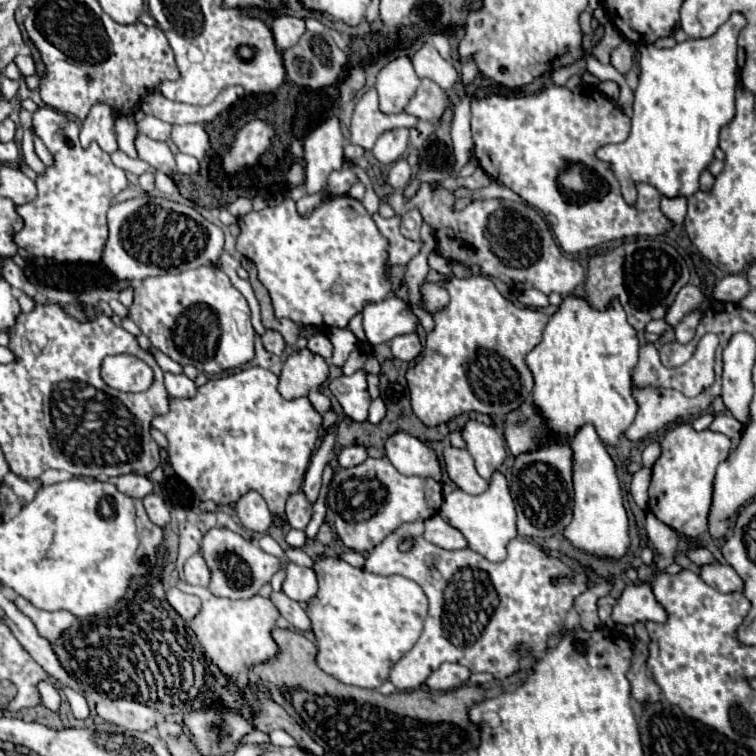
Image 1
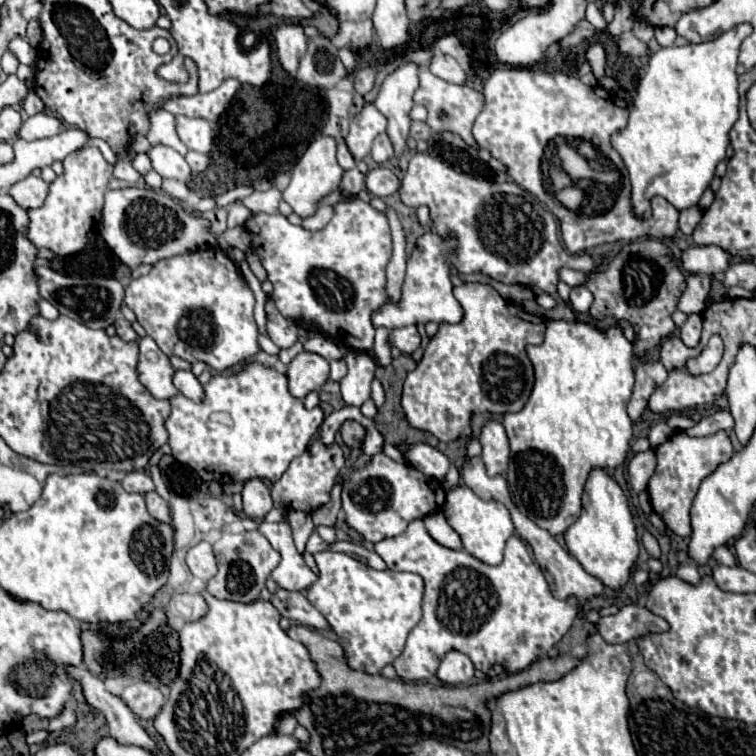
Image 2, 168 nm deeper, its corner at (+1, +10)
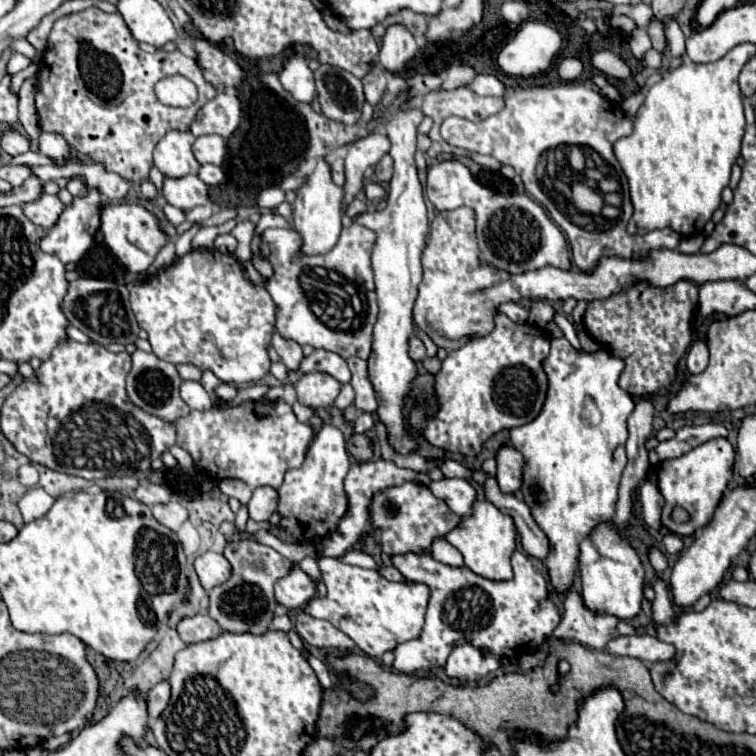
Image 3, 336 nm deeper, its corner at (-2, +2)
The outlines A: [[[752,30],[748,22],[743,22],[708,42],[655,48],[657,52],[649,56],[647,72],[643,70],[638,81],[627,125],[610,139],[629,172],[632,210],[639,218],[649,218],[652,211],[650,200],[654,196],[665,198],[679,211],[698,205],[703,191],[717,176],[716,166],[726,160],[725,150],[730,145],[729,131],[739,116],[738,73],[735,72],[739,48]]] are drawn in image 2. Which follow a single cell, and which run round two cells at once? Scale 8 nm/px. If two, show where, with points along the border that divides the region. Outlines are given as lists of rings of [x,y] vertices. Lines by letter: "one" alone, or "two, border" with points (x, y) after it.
A: one

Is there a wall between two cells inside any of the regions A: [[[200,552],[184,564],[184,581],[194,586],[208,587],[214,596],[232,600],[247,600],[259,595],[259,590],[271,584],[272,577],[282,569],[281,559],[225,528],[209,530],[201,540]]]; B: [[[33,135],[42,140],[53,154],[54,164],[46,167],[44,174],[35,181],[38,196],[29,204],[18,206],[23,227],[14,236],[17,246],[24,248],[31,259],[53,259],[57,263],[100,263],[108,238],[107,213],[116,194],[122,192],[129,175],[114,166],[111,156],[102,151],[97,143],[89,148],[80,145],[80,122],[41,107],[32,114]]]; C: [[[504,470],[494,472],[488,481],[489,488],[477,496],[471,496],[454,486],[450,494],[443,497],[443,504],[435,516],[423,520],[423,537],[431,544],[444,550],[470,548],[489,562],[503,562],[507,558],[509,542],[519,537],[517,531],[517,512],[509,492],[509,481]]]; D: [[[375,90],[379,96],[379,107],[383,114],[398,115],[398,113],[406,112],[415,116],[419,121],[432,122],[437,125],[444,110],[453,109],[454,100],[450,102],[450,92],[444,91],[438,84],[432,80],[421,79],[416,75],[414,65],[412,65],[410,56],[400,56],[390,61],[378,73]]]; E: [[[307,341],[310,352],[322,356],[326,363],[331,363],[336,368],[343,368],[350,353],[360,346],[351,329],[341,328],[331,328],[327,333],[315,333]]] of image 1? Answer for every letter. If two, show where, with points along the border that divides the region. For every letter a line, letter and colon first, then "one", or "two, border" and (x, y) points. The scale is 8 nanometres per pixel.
A: two, border (201, 553), (210, 572), (207, 586)
B: one
C: two, border (436, 513), (461, 533), (466, 540), (467, 547)
D: two, border (421, 79), (415, 93), (406, 104), (405, 111)
E: two, border (327, 333), (332, 347), (330, 362)

